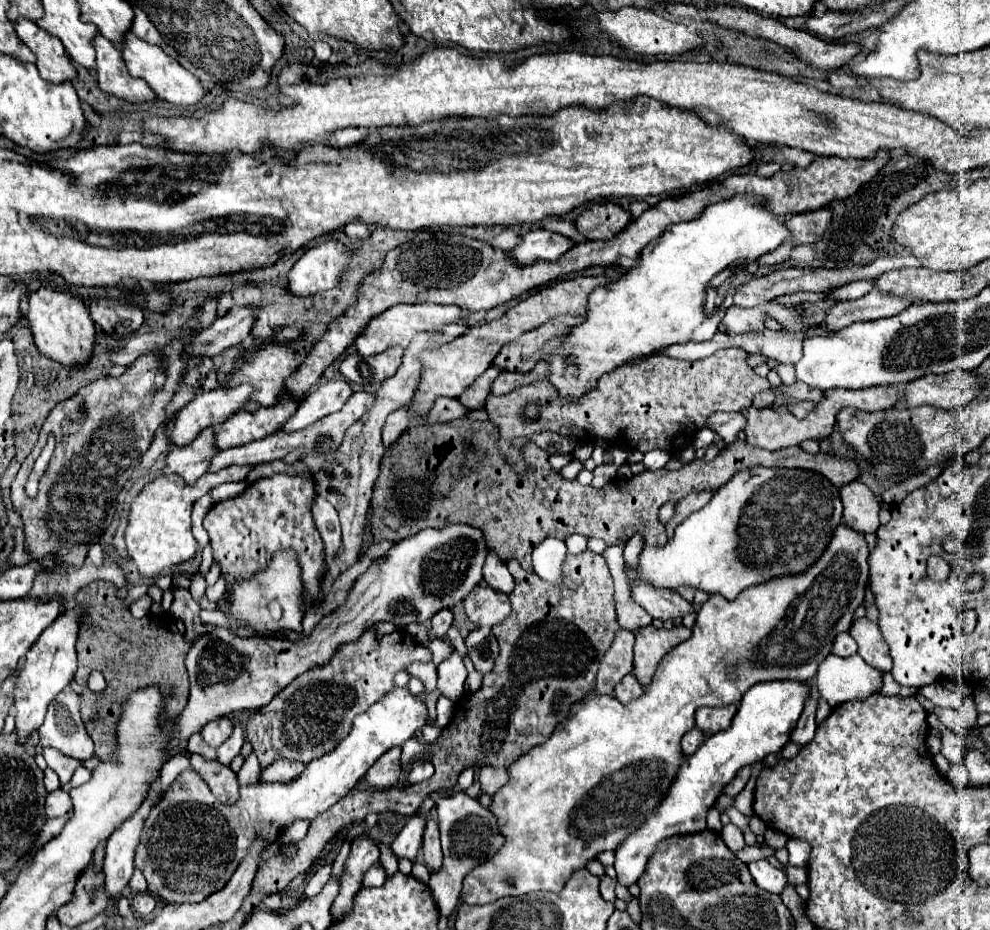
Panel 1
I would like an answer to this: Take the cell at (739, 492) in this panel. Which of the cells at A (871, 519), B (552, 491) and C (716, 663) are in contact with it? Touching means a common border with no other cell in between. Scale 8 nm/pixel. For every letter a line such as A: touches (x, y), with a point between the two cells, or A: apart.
A: touches (842, 505)
B: touches (780, 467)
C: touches (778, 575)

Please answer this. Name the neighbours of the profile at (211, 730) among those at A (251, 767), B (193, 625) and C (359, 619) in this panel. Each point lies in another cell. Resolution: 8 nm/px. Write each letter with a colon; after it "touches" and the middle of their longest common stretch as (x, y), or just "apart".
A: apart
B: apart
C: touches (212, 719)

